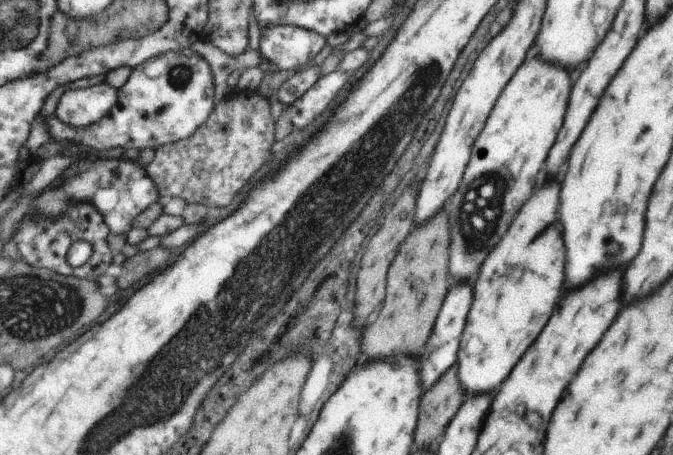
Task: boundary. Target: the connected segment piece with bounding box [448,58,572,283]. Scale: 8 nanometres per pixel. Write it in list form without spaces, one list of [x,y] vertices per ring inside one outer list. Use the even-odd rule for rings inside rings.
[[[528,58],[528,64],[524,64],[524,68],[515,73],[516,80],[512,80],[508,88],[503,88],[504,96],[499,96],[500,104],[495,104],[496,112],[492,112],[492,120],[488,120],[483,134],[476,140],[472,164],[468,164],[468,176],[464,176],[460,192],[456,192],[449,204],[452,222],[451,273],[458,283],[470,282],[470,276],[474,276],[474,280],[478,278],[476,270],[482,268],[482,260],[500,242],[516,212],[532,194],[536,186],[536,175],[548,158],[550,146],[556,142],[566,114],[568,94],[572,86],[570,72],[566,68],[540,58]],[[470,222],[477,230],[486,226],[485,234],[490,238],[484,236],[484,240],[488,242],[482,248],[470,248]]]

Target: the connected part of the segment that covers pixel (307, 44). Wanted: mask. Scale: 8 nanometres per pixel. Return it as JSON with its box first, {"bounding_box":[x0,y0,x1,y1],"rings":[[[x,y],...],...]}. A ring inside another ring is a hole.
{"bounding_box":[259,25,326,70],"rings":[[[270,25],[261,28],[259,52],[279,69],[292,70],[312,62],[326,43],[319,32],[294,25]]]}

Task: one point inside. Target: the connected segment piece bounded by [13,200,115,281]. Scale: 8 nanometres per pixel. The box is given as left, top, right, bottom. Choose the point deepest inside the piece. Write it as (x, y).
(47, 244)

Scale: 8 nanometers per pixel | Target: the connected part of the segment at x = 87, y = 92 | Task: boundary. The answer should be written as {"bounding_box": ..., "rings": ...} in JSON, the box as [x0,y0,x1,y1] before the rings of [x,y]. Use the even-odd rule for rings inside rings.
{"bounding_box":[57,82,120,128],"rings":[[[106,82],[66,91],[60,99],[57,115],[66,124],[88,128],[114,111],[120,100],[120,91]]]}

